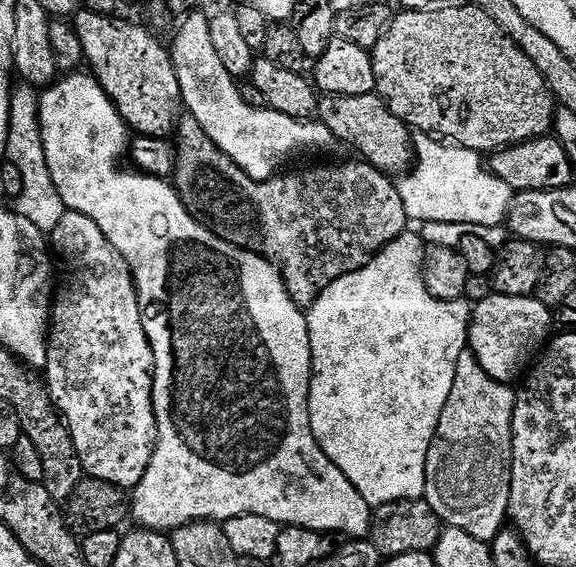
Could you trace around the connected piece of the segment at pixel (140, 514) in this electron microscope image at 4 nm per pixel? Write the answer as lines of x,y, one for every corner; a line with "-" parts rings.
67,74
50,85
39,97
39,120
48,167
65,208
93,218
93,222
101,226
101,234
123,255
123,261
131,270
131,279
135,281
135,293
139,296
139,309
143,315
143,329
155,355
155,381
151,387
151,397
155,403
155,415
159,422
159,438
155,442
153,458
145,470
145,478
133,489
133,499
129,504
130,515
133,520
135,516
136,522
139,523
136,525
152,532
170,534
177,528
184,528
187,524
201,520
222,522
238,516
260,516
269,518
281,526
308,528
324,534
340,532
341,535
347,536
343,538
366,537
371,531
372,505
367,504
365,498
361,498
361,494
357,494
357,490
345,478
345,474
341,474
341,470
333,466
333,462
324,454
322,446
311,433
309,422
311,347
307,333
307,318
304,309
291,301
276,265
270,264
256,252
246,252
244,248
236,248
227,251
228,253
218,252
215,248
224,247
222,238
187,213
178,192
168,181
157,180
135,170
119,172
119,163
125,160
129,152
129,129
94,76

